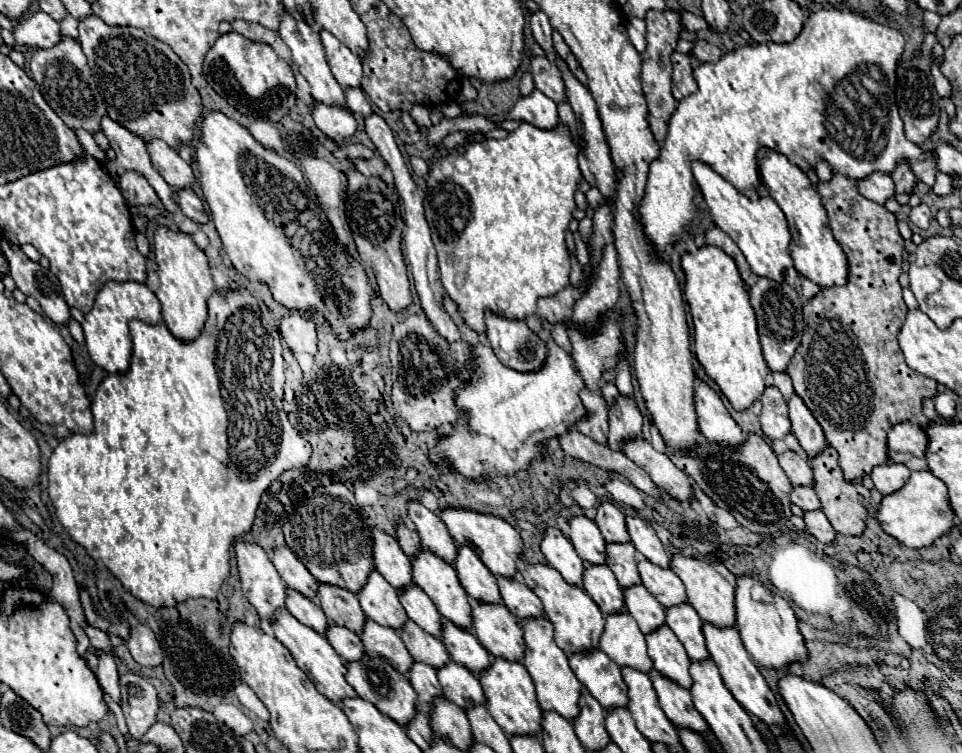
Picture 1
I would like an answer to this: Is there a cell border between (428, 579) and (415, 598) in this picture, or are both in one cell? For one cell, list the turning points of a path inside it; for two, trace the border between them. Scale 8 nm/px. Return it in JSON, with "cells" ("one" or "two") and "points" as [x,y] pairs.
{"cells":"two","points":[[413,585],[419,586],[432,599],[432,602],[434,602],[434,604],[436,605],[438,612],[440,612],[440,614],[443,616],[443,619]]}

